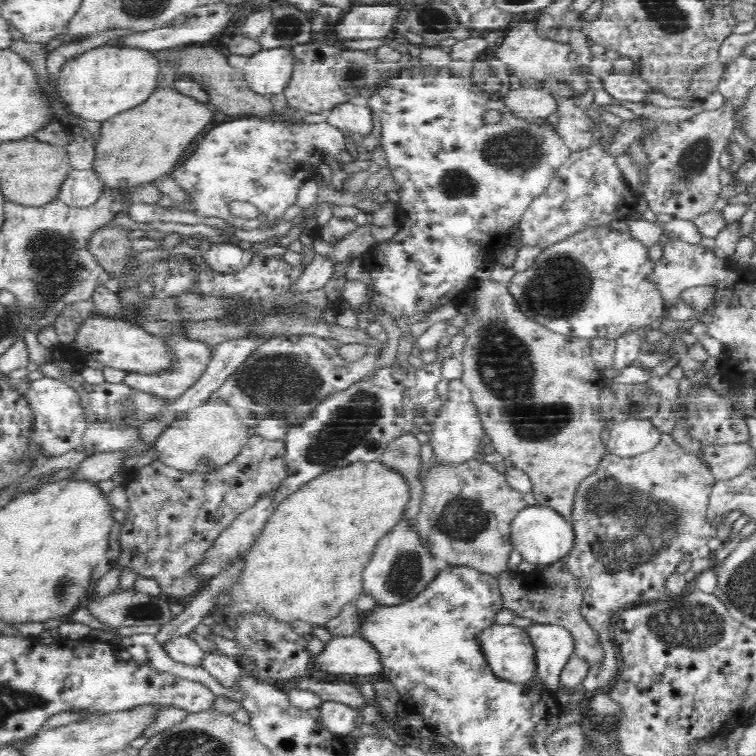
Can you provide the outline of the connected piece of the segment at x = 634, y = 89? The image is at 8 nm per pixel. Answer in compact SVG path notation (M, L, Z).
M612 70L600 78L600 84L602 84L604 92L608 92L612 98L616 98L620 102L627 100L628 102L642 103L646 92L650 91L635 72L615 74Z

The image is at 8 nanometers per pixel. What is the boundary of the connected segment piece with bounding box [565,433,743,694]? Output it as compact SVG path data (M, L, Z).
M662 433L660 442L652 450L640 456L620 458L606 456L598 470L584 479L577 488L574 498L571 523L575 533L575 544L568 554L565 566L576 579L577 586L583 591L581 613L588 624L600 633L603 646L607 650L606 662L602 668L590 668L582 685L594 694L609 694L618 683L622 662L617 648L608 640L611 635L612 618L624 609L644 606L656 600L672 598L668 590L668 578L678 572L682 562L694 562L698 558L712 557L708 547L710 538L725 541L734 532L734 522L740 517L740 511L728 516L728 522L713 530L706 518L711 490L717 480L710 472L708 464L697 453L691 454L681 448L670 433Z

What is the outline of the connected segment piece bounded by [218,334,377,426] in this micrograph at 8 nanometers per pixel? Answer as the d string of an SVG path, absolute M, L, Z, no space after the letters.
M304 334L304 335L296 335L296 336L280 336L280 338L272 338L269 342L264 342L258 344L258 346L254 349L253 354L238 368L238 371L229 378L229 380L220 388L218 395L226 397L229 402L235 404L235 407L238 410L244 410L252 412L255 416L272 416L275 418L282 418L287 420L293 425L296 425L308 418L307 416L312 413L312 410L326 398L330 394L334 394L334 392L340 392L346 390L346 388L352 387L352 384L356 384L360 381L363 381L367 378L368 374L375 370L377 357L373 355L365 355L359 362L348 365L346 361L344 361L340 354L338 353L338 349L328 344L328 340L325 338L316 337L312 334Z

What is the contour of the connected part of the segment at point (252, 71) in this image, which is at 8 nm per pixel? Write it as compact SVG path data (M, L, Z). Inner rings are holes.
M272 48L252 56L242 68L241 77L249 90L272 98L286 92L292 80L295 60L290 49Z

